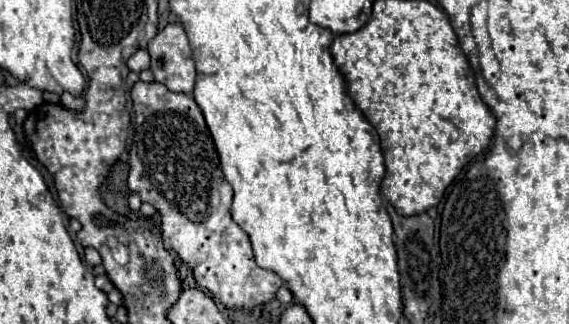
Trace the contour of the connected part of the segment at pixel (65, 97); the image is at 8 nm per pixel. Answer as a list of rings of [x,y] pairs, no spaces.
[[[64,91],[64,93],[60,95],[60,101],[62,101],[62,105],[64,105],[66,109],[84,109],[84,99],[82,99],[82,97],[74,97],[74,95],[68,93],[68,91]]]

